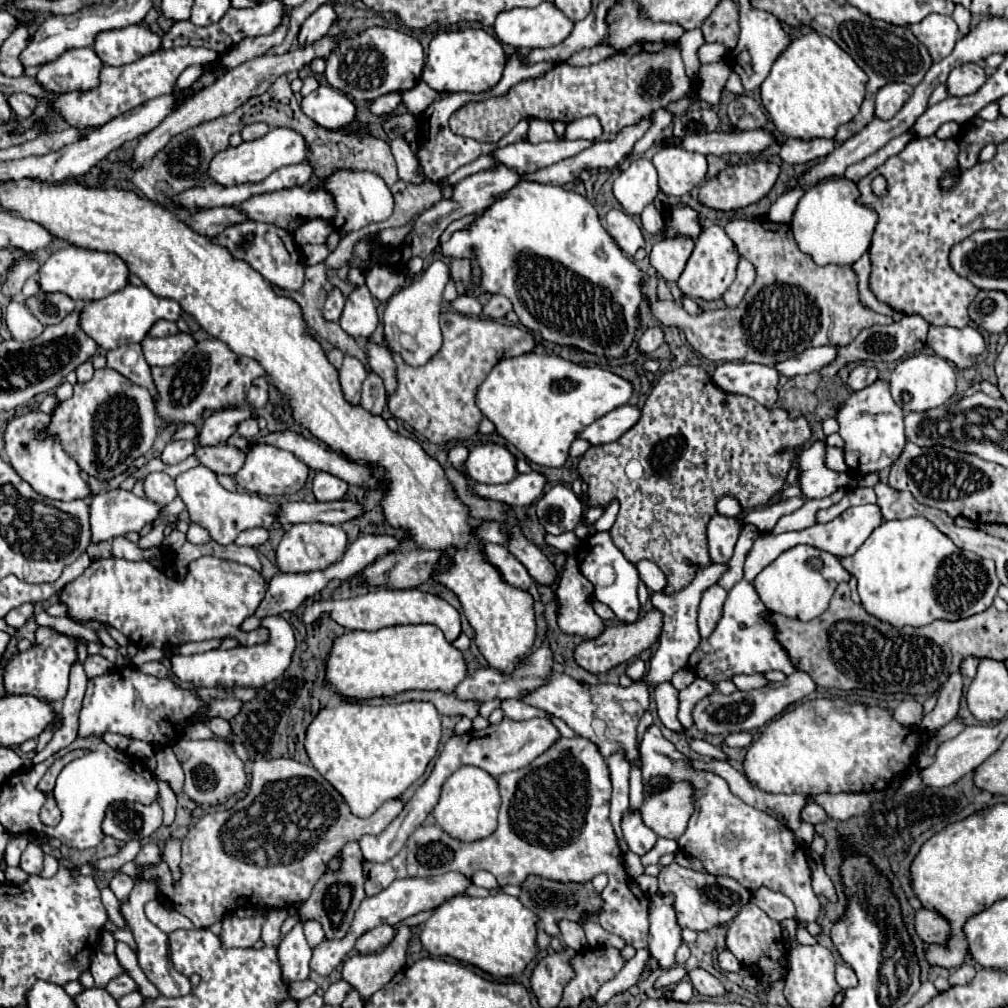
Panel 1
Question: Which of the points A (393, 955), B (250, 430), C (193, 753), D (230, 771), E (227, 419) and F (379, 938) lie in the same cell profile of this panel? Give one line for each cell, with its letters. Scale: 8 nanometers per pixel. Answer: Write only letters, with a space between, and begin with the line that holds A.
A
B
C D
E
F

